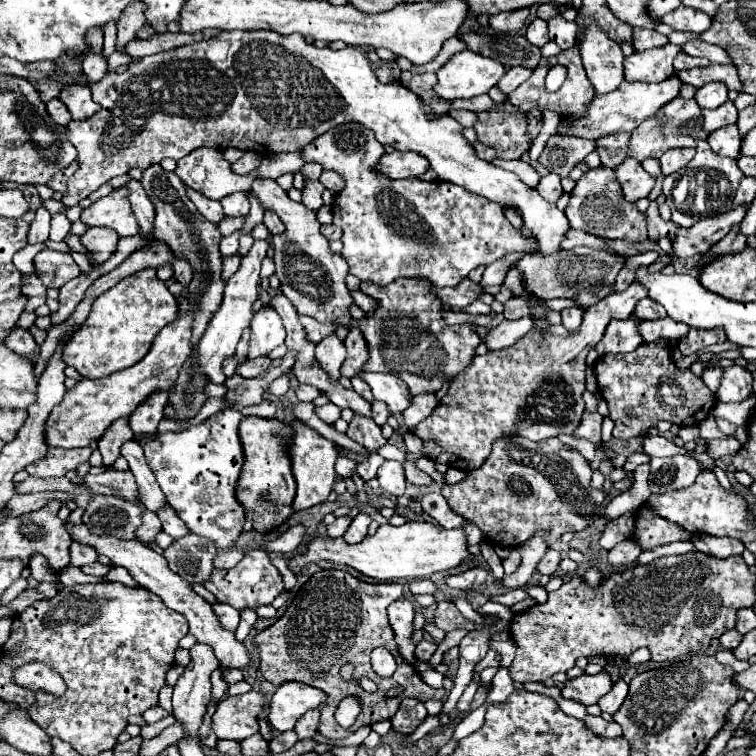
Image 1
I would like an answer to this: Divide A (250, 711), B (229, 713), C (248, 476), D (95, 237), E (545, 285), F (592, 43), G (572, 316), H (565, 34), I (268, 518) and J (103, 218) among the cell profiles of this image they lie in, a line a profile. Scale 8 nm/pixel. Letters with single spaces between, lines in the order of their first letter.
A B
C I
D
E
F
G
H
J

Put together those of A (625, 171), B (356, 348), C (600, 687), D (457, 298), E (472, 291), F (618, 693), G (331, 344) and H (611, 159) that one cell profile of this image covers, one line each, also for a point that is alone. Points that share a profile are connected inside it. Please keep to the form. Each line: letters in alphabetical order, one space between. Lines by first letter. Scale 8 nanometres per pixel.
A
B
C
D E
F
G
H

